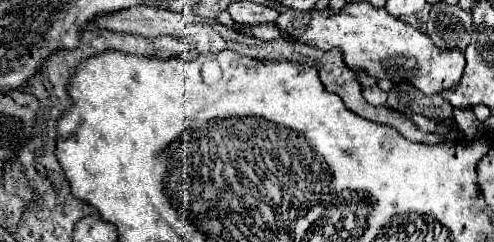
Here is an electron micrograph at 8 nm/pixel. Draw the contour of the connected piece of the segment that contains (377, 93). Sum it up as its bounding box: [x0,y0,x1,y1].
[362,85,386,105]

